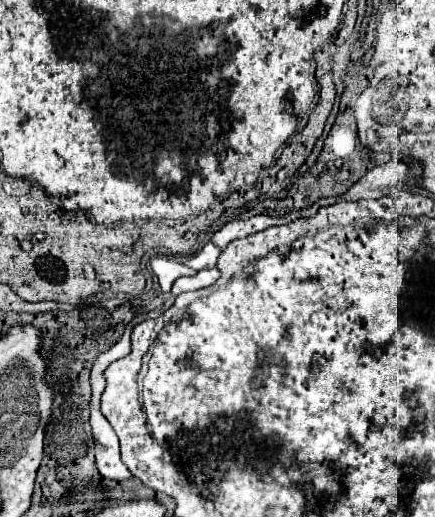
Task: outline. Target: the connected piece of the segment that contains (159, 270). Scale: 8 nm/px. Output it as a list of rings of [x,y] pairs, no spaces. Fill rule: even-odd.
[[[154,257],[154,259],[150,261],[150,267],[152,267],[154,275],[156,275],[158,281],[160,281],[162,293],[166,293],[166,295],[170,293],[170,287],[172,287],[172,283],[174,283],[178,277],[182,277],[182,275],[194,275],[194,273],[196,273],[194,269],[190,269],[190,267],[182,265],[182,263],[170,261],[168,257]]]

